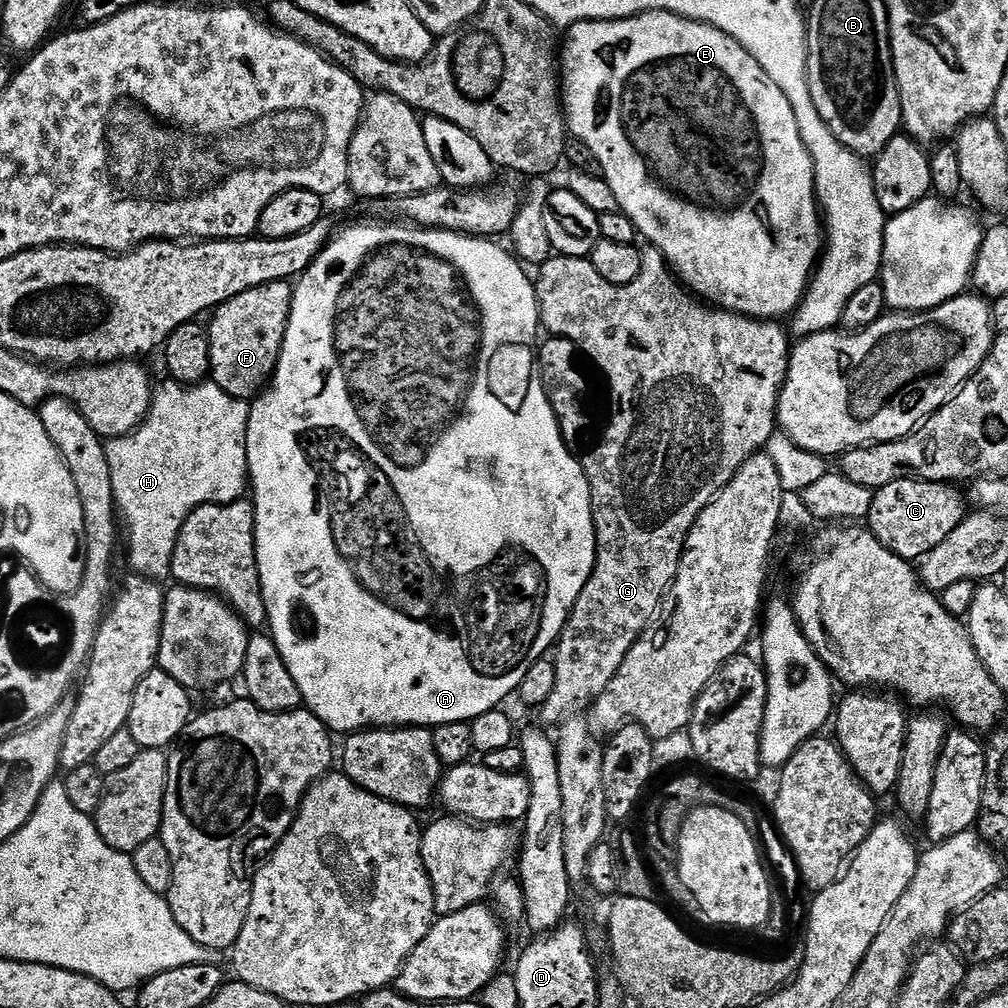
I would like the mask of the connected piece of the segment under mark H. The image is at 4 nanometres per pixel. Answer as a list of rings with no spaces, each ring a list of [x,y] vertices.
[[[164,378],[155,385],[146,419],[128,435],[113,436],[105,443],[116,510],[123,531],[128,531],[128,564],[132,567],[129,569],[135,575],[167,581],[172,575],[172,551],[188,515],[203,504],[229,504],[245,495],[250,484],[246,454],[249,407],[249,401],[226,394],[217,384],[189,386]]]

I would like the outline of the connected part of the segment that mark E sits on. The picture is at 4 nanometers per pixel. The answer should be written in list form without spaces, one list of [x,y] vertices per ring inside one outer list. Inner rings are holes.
[[[673,11],[641,12],[639,16],[627,16],[625,20],[583,20],[567,29],[565,36],[568,37],[565,40],[563,37],[562,40],[562,107],[566,117],[566,128],[575,139],[581,140],[586,146],[590,146],[594,158],[598,158],[602,179],[610,186],[610,190],[616,199],[617,209],[628,215],[630,222],[634,222],[637,233],[664,255],[664,259],[674,269],[675,275],[697,297],[711,302],[717,308],[723,308],[725,312],[737,312],[739,316],[751,316],[753,320],[776,322],[781,319],[779,316],[791,317],[797,306],[800,305],[804,293],[808,290],[812,273],[826,247],[826,229],[822,223],[822,213],[816,199],[814,162],[810,158],[810,150],[806,150],[806,146],[802,142],[802,134],[798,130],[798,118],[794,118],[794,110],[790,106],[786,94],[782,94],[782,90],[778,90],[778,86],[774,86],[770,74],[766,74],[766,70],[762,70],[762,66],[758,66],[756,59],[734,38],[730,38],[730,34],[718,30],[713,24],[705,24],[702,20],[687,20],[685,16],[678,16]]]

